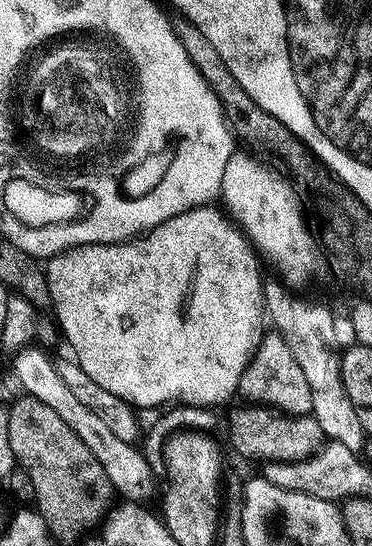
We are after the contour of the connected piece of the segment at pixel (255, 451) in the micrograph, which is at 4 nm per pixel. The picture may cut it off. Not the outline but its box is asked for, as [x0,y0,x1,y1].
[230,406,324,464]

